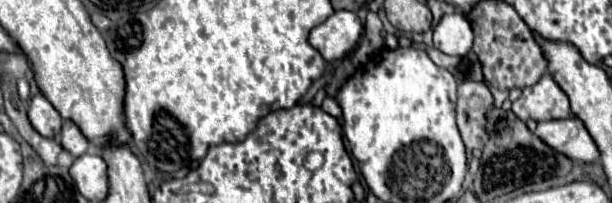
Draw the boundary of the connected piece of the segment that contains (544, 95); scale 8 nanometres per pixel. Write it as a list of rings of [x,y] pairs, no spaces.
[[[545,73],[535,85],[525,87],[521,97],[513,101],[513,113],[521,119],[549,121],[549,119],[565,119],[571,115],[569,99],[559,89],[549,73]]]

